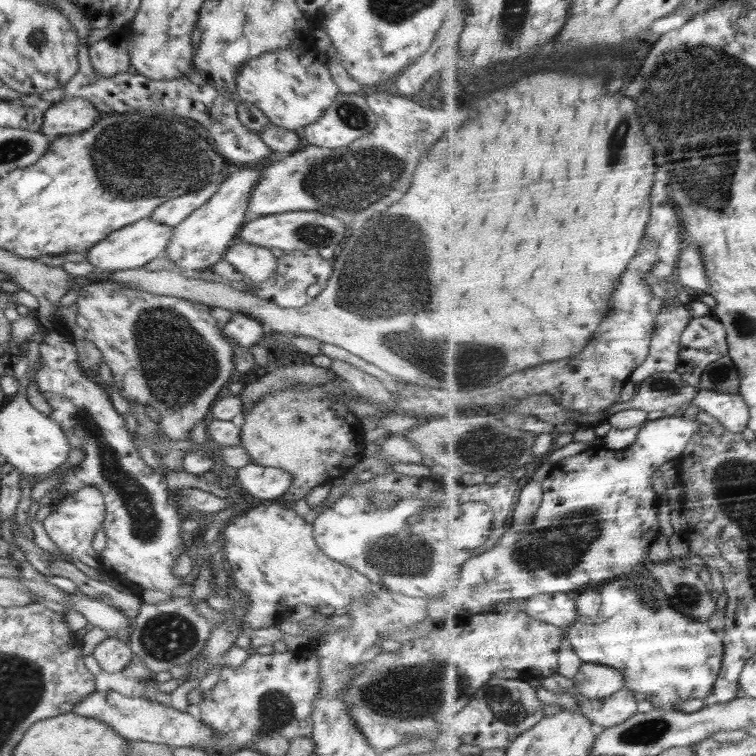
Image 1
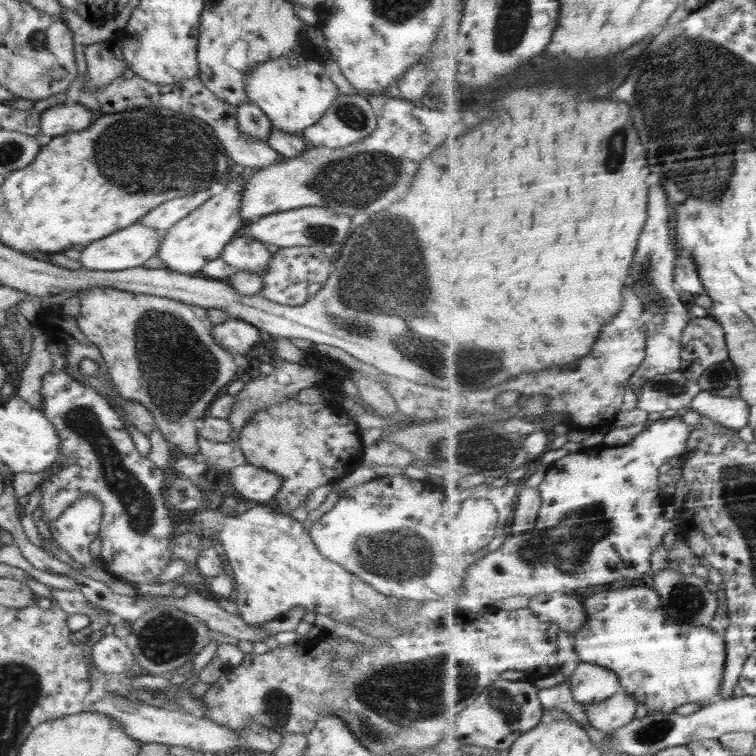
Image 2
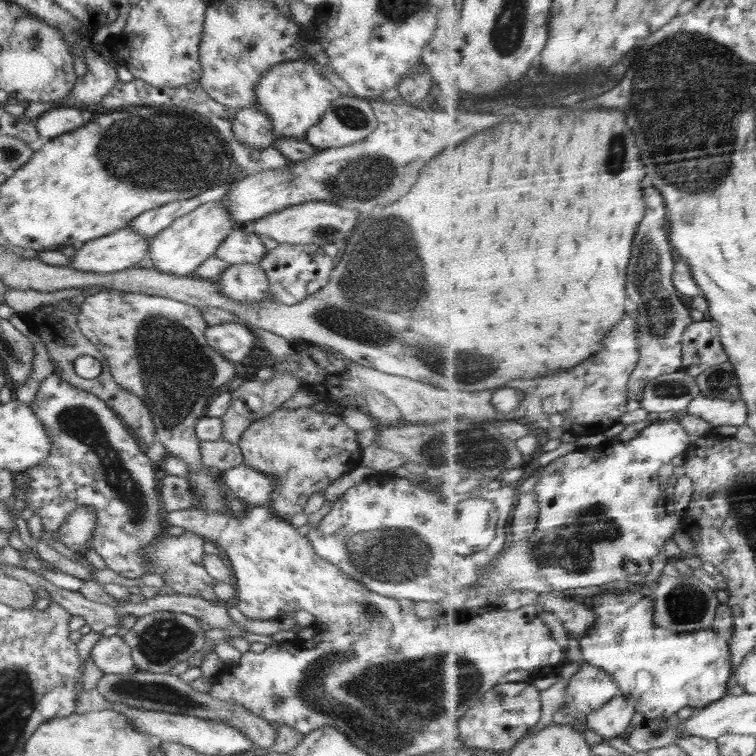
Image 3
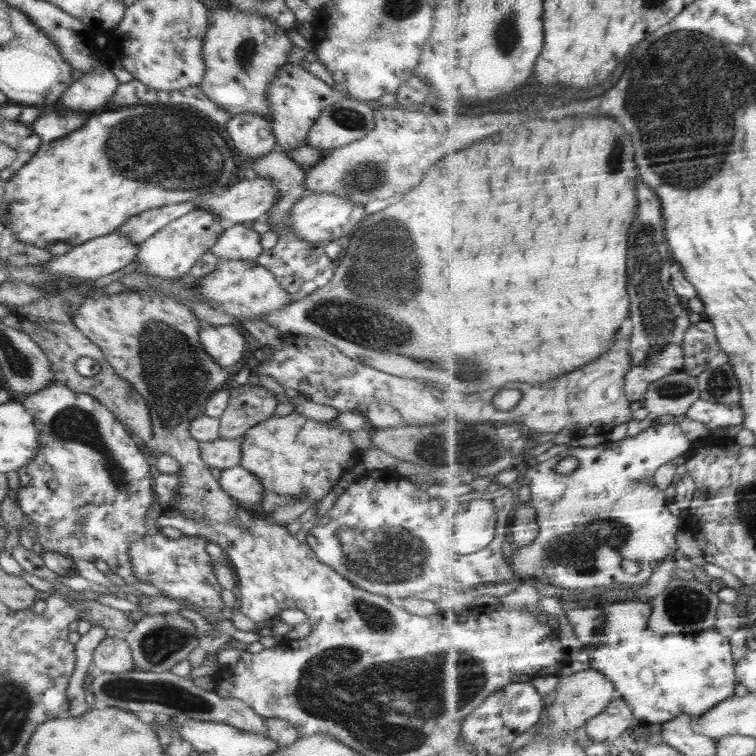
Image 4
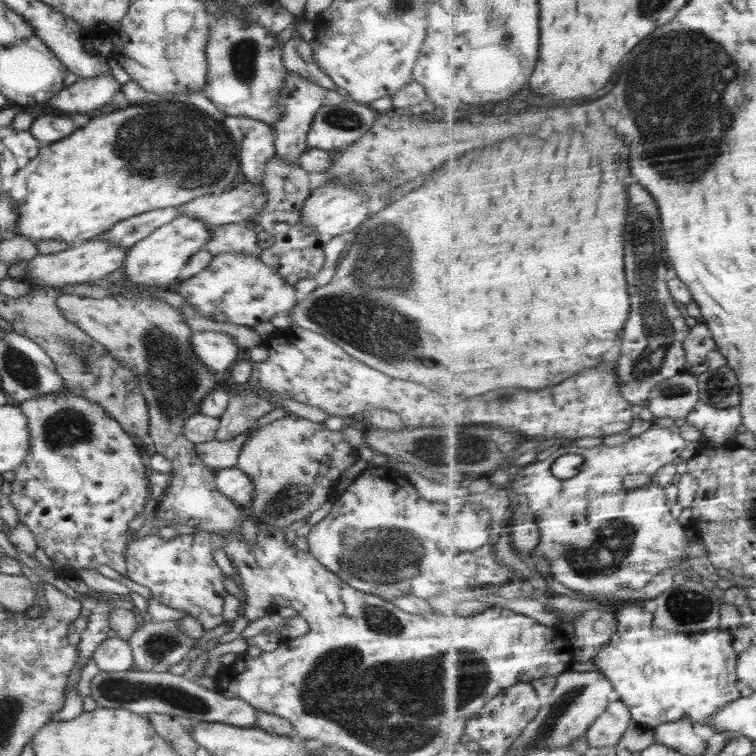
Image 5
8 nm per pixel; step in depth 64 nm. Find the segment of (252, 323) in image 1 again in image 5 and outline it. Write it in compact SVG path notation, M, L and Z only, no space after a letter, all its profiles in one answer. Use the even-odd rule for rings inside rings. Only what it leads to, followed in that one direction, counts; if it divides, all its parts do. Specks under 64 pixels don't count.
M196 331L189 338L194 354L212 373L225 373L236 362L240 346L226 333Z

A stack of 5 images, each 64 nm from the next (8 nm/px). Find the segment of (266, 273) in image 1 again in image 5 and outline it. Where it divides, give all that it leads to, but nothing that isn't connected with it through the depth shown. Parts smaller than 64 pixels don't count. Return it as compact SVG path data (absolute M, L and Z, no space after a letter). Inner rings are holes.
M230 223L216 226L203 248L212 256L240 251L242 254L258 257L263 251L256 241L255 230L248 223Z

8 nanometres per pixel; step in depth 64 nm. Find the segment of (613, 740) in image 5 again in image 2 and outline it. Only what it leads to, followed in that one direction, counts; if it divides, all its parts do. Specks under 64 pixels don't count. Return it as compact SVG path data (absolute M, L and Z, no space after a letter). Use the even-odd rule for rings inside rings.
M622 690L604 702L589 704L588 723L607 734L620 730L636 719L638 702L634 698L635 695Z

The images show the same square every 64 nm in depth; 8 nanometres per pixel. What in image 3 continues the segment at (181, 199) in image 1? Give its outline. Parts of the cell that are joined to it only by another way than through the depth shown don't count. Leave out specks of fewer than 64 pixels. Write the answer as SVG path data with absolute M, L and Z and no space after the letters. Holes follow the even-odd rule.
M230 182L216 185L192 198L168 202L168 204L144 211L140 216L133 218L128 227L144 236L154 236L161 230L168 228L176 218L191 213L195 208L206 204L206 202L221 198L229 189L229 185Z

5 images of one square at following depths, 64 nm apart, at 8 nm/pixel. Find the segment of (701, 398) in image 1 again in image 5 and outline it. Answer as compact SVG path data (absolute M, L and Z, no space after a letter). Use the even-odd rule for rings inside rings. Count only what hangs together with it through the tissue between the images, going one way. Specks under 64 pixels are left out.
M701 401L686 419L690 425L704 433L700 441L713 448L728 446L735 442L740 426L744 425L744 415L740 407L718 409Z

